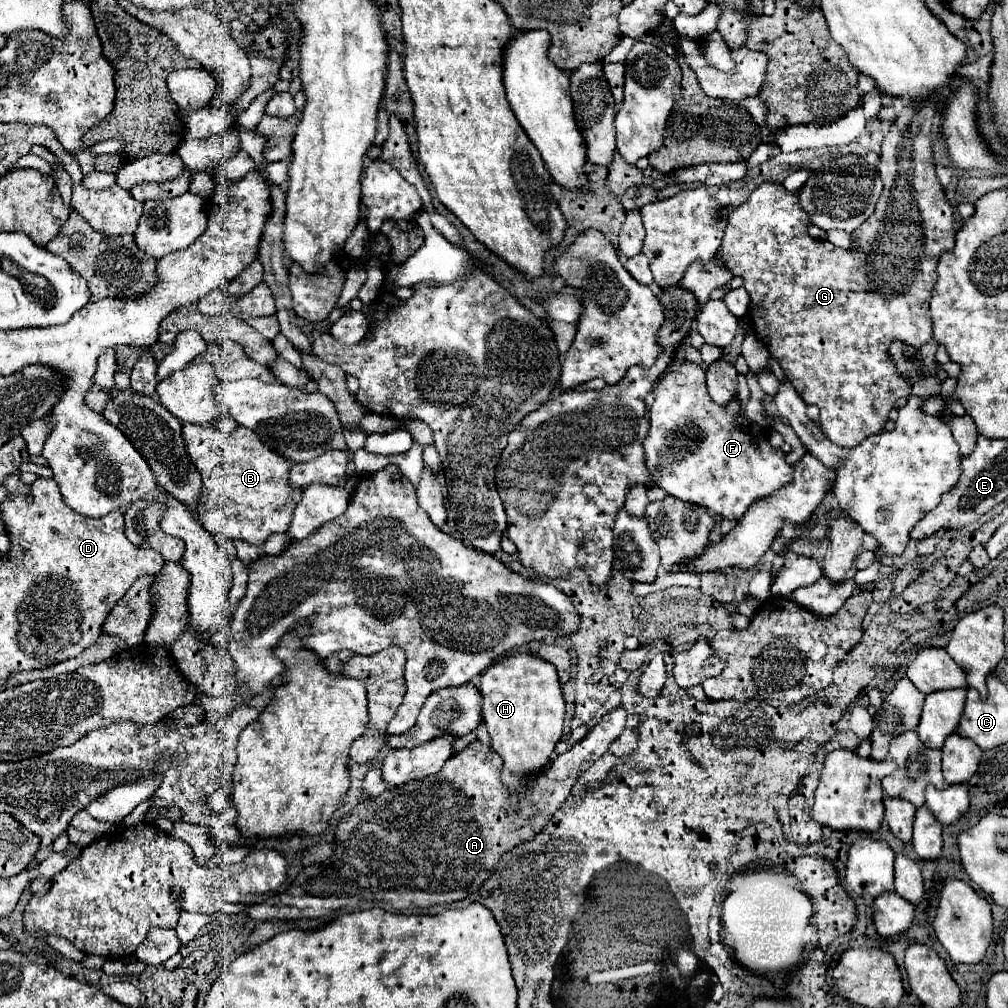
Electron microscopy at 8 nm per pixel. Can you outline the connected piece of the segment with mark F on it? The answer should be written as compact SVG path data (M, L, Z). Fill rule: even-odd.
M685 361L659 379L655 387L655 403L651 405L649 415L651 427L643 441L645 463L651 471L651 479L655 479L655 485L671 497L707 507L709 511L725 519L739 521L751 503L771 495L791 481L793 467L785 461L785 453L771 447L767 433L763 433L763 427L741 415L739 397L727 403L727 407L713 403L707 393L705 371L697 363Z

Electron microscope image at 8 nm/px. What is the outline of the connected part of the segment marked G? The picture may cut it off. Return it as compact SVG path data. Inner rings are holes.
M929 97L925 103L921 103L921 105L917 105L915 107L915 103L909 103L909 105L905 105L903 107L903 111L901 111L901 115L893 121L893 125L891 125L891 129L889 129L889 133L885 135L885 139L883 139L883 145L881 145L881 161L879 161L879 173L881 173L881 181L883 181L883 193L881 193L881 197L879 197L879 203L877 203L877 209L875 209L875 213L861 225L861 233L855 233L857 235L857 239L861 241L861 247L859 249L839 249L839 247L835 247L835 251L831 251L829 249L829 241L819 241L819 239L813 239L811 235L809 235L809 215L799 207L799 205L793 205L793 201L799 201L797 197L797 193L789 193L789 191L785 191L785 187L781 185L781 183L763 183L763 185L759 185L751 195L749 195L749 199L745 201L745 203L741 203L739 207L735 207L733 211L731 211L731 215L727 217L727 229L725 229L725 237L723 237L723 243L721 243L721 257L723 257L723 263L731 269L731 273L735 275L735 277L741 277L743 279L743 287L747 289L747 293L749 293L749 297L751 297L751 305L749 305L749 317L751 317L751 321L753 321L753 327L755 327L755 333L757 333L757 337L765 343L765 347L769 349L769 353L771 353L771 357L775 357L777 361L779 361L779 365L781 365L781 369L783 369L783 373L785 373L785 377L791 381L791 385L795 387L795 391L799 393L799 397L807 403L807 405L817 405L819 409L821 409L821 415L819 415L819 429L821 429L821 433L827 437L827 439L831 439L835 445L839 445L839 447L855 447L855 445L859 445L863 439L867 439L869 435L877 435L877 433L881 433L883 431L883 427L885 427L885 423L889 421L889 413L891 413L891 409L895 407L895 401L897 399L901 399L901 397L907 397L907 395L911 395L911 385L903 379L903 377L899 377L897 373L895 373L895 363L891 361L891 357L889 357L889 345L895 341L895 339L899 339L899 341L905 341L905 343L909 343L909 345L925 345L927 341L931 341L931 315L929 315L929 301L931 301L931 293L933 293L933 287L935 287L935 281L937 281L937 261L939 261L939 257L943 255L943 253L947 253L947 251L951 251L953 249L953 243L955 243L955 223L953 223L953 207L949 205L949 201L947 201L947 197L943 197L943 187L939 185L939 181L937 181L937 175L935 175L935 159L933 159L933 147L931 147L931 133L933 133L933 123L935 123L935 115L937 115L937 99L935 97ZM809 251L819 251L821 253L821 257L823 257L823 253L825 251L831 251L831 253L827 253L827 269L823 269L821 265L821 259L819 259L819 263L815 261L815 259L811 259L811 263L807 263L805 265L805 259L803 257L807 257L809 255Z

